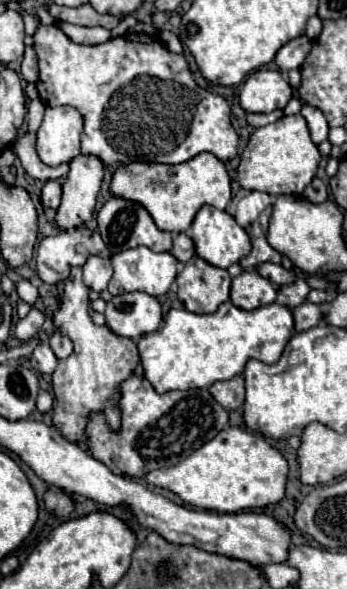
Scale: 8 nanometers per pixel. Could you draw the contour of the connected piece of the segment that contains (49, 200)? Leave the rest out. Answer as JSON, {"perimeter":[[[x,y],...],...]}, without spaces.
{"perimeter":[[[47,181],[43,185],[43,191],[41,191],[41,201],[45,207],[57,209],[61,203],[61,183],[59,181]]]}

